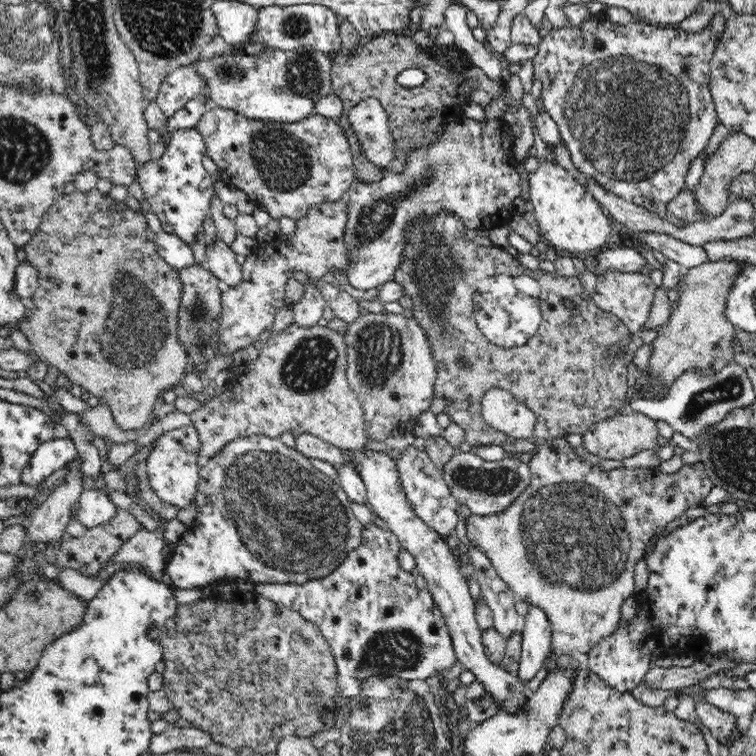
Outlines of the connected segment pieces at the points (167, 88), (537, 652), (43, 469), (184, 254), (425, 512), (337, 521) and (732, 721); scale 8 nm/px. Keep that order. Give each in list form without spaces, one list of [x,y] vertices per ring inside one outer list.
[[[188,64],[174,68],[160,85],[156,101],[162,112],[171,117],[194,96],[207,94],[205,80],[195,71],[195,65]]]
[[[530,604],[527,615],[523,619],[519,636],[522,639],[522,656],[518,664],[518,678],[527,685],[542,670],[544,661],[549,657],[552,644],[552,628],[547,614],[539,607]]]
[[[70,437],[55,438],[38,446],[22,472],[20,482],[39,485],[55,470],[64,467],[77,456],[77,448]]]
[[[162,230],[155,233],[154,242],[160,258],[165,260],[172,268],[180,271],[182,268],[194,266],[191,246],[180,240],[175,234],[168,234]]]
[[[410,445],[405,448],[404,452],[392,452],[388,455],[396,461],[396,467],[400,471],[400,481],[402,481],[402,487],[406,491],[406,499],[408,499],[410,507],[414,509],[414,513],[426,525],[434,529],[442,539],[445,540],[447,536],[454,535],[456,524],[460,520],[460,502],[452,494],[441,470],[432,462],[426,450],[420,451]]]
[[[259,434],[234,439],[223,446],[220,462],[212,466],[212,482],[198,482],[196,520],[166,558],[166,580],[173,587],[196,589],[227,578],[301,585],[325,577],[361,541],[364,526],[356,519],[350,502],[334,477],[318,471],[307,456],[284,445],[280,438]]]
[[[697,700],[695,710],[699,720],[706,724],[712,736],[725,744],[728,737],[731,737],[732,731],[736,728],[737,718],[731,712],[724,712],[717,706],[705,702],[705,700]]]

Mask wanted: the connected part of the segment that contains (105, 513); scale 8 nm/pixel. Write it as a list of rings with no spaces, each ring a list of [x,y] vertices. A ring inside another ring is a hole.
[[[84,488],[78,500],[78,505],[80,505],[80,508],[78,508],[76,519],[78,519],[79,522],[87,528],[92,528],[94,526],[98,526],[98,524],[104,524],[104,522],[108,522],[108,520],[110,520],[110,518],[116,514],[117,510],[116,503],[110,500],[110,497],[108,497],[104,491],[94,488]]]

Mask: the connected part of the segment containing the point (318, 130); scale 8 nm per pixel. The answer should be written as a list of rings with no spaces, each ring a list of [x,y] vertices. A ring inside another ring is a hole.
[[[212,106],[199,120],[196,129],[202,133],[207,156],[215,162],[233,188],[246,193],[253,204],[266,209],[272,219],[290,218],[298,221],[315,205],[345,198],[356,178],[356,167],[349,140],[335,119],[315,112],[299,122],[250,120],[229,108]]]

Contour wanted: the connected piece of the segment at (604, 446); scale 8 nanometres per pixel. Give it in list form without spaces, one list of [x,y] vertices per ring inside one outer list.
[[[632,411],[632,414],[620,412],[613,418],[598,422],[583,434],[583,445],[590,454],[596,454],[604,460],[624,460],[642,450],[654,448],[658,440],[657,424],[645,414]]]

